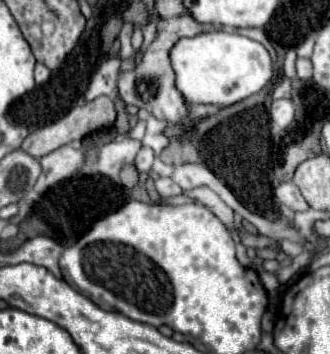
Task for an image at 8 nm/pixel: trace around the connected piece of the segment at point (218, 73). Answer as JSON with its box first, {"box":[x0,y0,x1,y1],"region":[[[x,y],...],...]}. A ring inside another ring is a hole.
{"box":[171,31,273,105],"region":[[[207,31],[179,39],[171,49],[171,65],[177,75],[177,89],[189,105],[233,105],[257,95],[273,77],[273,61],[267,49],[249,37],[227,31]]]}

